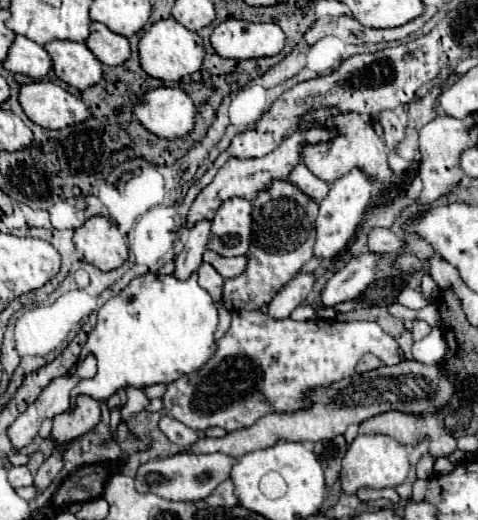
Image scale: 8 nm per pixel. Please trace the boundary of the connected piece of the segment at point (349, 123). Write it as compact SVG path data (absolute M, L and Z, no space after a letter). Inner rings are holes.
M320 107L314 111L308 111L300 119L300 127L310 127L310 123L322 123L322 127L330 127L330 123L338 123L338 135L326 143L318 143L318 147L306 147L306 167L322 181L334 183L338 177L346 175L352 167L364 169L370 177L374 177L382 187L392 185L392 173L386 161L384 145L380 137L374 133L370 119L360 113L344 113L338 111L338 107Z

